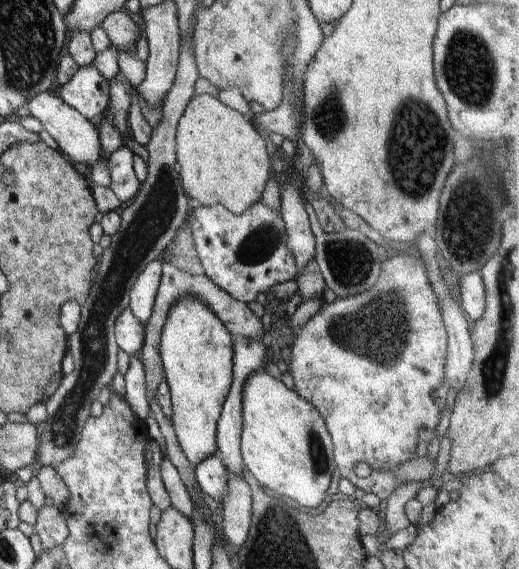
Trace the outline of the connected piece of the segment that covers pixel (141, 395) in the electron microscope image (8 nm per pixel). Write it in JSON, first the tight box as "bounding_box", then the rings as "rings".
{"bounding_box":[125,356,151,420],"rings":[[[139,356],[130,357],[130,365],[125,379],[125,400],[131,410],[142,420],[151,415],[151,407],[146,397],[146,381],[144,381],[144,368],[140,363]]]}

